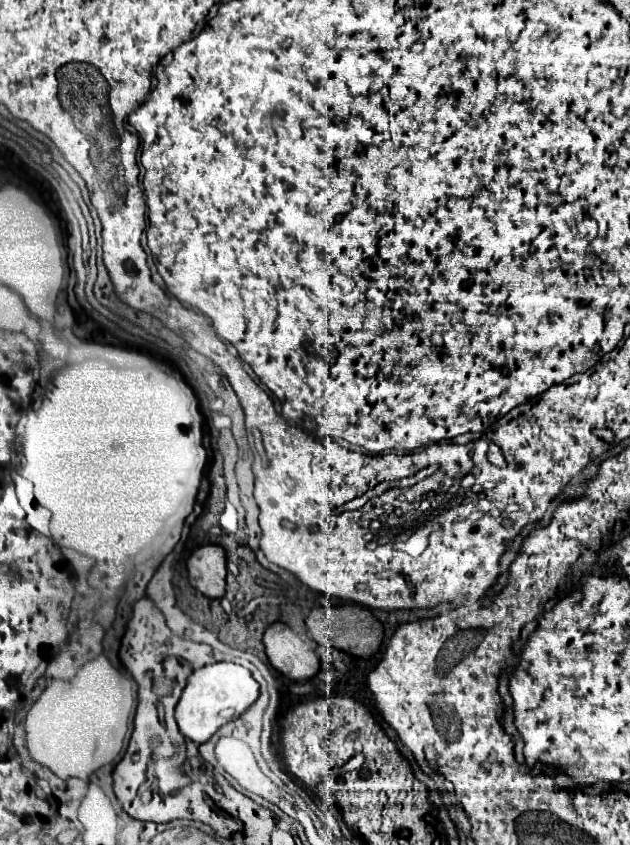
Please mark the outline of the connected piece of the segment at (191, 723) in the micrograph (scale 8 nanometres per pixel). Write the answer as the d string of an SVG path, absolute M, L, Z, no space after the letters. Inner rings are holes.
M214 663L192 673L176 705L176 723L184 737L212 737L222 725L244 715L260 697L260 685L252 673L236 663Z

